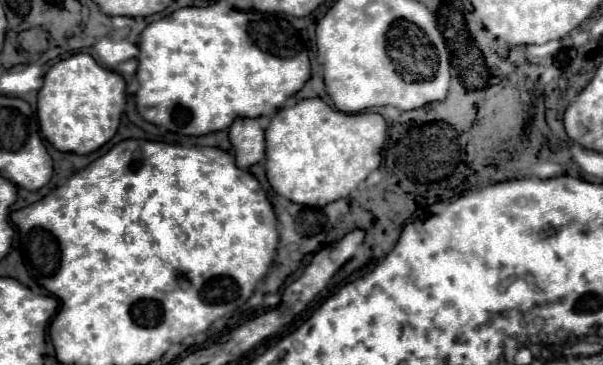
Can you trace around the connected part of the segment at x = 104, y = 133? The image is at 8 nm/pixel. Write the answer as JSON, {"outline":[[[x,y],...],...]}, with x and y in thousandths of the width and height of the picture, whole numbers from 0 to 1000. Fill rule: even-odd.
{"outline":[[[126,145],[90,173],[63,249],[63,337],[71,381],[106,419],[143,425],[166,408],[189,375],[199,342],[209,288],[206,244],[206,216],[166,184],[146,145]]]}

